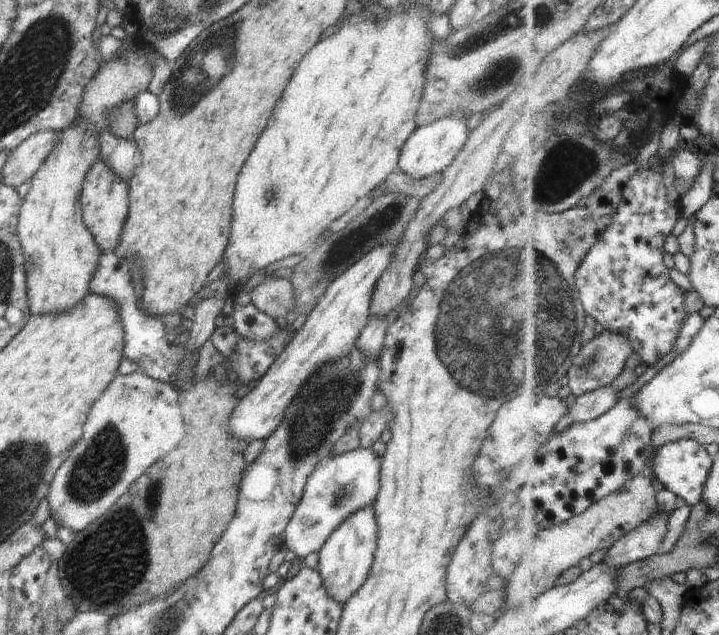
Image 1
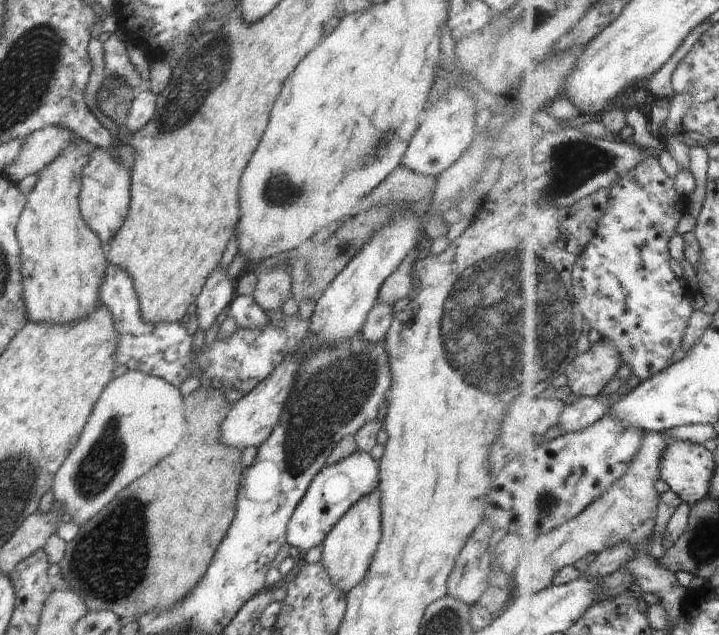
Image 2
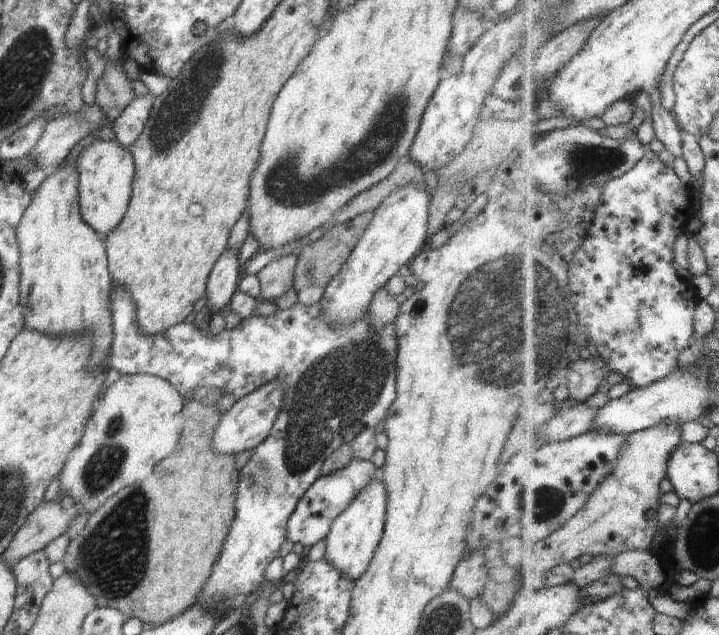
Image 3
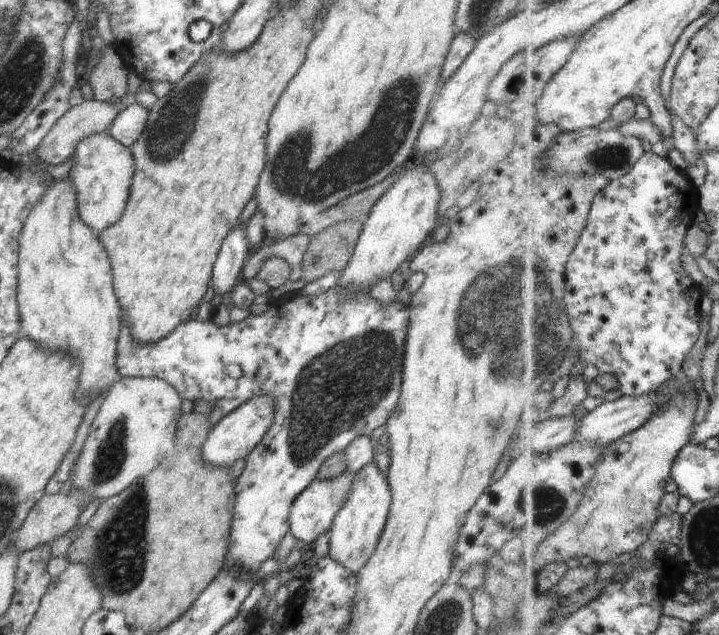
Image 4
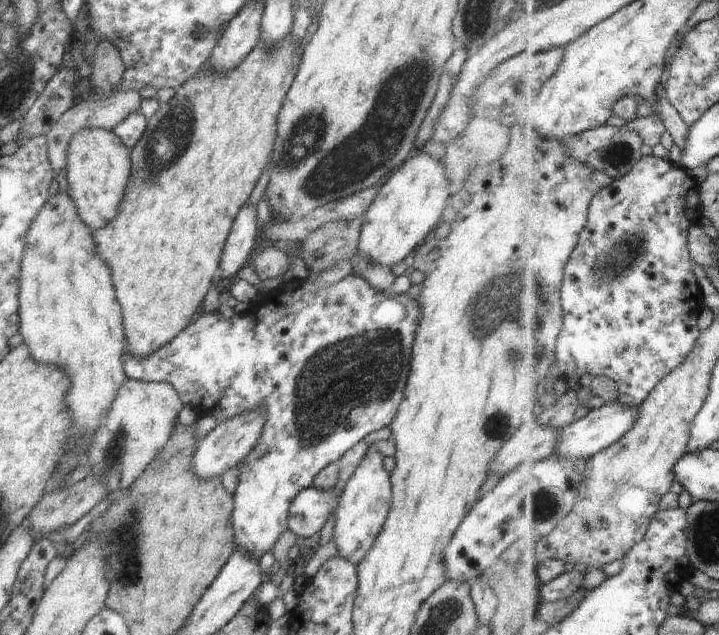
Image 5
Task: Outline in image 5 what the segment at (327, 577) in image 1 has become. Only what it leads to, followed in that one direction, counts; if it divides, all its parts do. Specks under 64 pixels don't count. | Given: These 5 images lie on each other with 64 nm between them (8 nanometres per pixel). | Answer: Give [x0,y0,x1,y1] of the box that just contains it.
[333,444,391,566]

